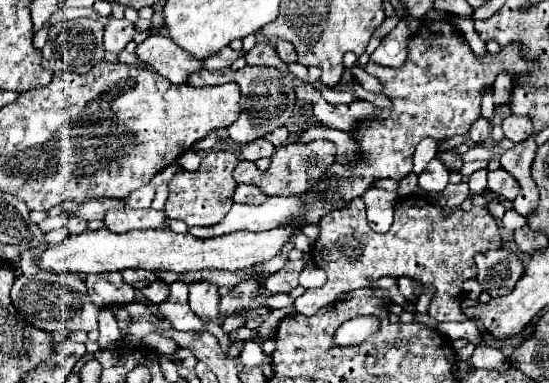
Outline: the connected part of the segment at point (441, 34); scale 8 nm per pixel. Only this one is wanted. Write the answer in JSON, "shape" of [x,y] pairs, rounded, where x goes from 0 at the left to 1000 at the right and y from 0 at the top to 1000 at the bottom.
{"shape":[[[781,52],[781,57],[767,57],[756,94],[745,104],[745,146],[741,146],[741,162],[734,172],[701,178],[701,172],[687,172],[687,167],[672,162],[665,183],[694,209],[694,219],[701,225],[698,245],[716,261],[716,287],[694,287],[690,308],[687,308],[690,319],[672,319],[665,339],[647,345],[647,360],[654,371],[654,397],[661,407],[661,423],[654,433],[632,439],[632,433],[610,423],[607,439],[588,460],[588,470],[570,491],[570,501],[617,496],[617,501],[625,501],[632,527],[661,512],[665,496],[676,486],[676,475],[687,465],[716,465],[727,475],[734,460],[741,460],[752,444],[756,381],[774,355],[785,355],[792,366],[811,366],[811,360],[821,360],[829,350],[851,350],[858,324],[876,303],[876,240],[880,240],[880,230],[898,225],[909,183],[923,183],[931,198],[942,198],[942,193],[956,193],[964,183],[964,167],[956,157],[949,157],[942,120],[913,125],[909,146],[887,141],[883,151],[869,157],[854,125],[854,115],[847,110],[843,89],[821,57],[811,57],[811,52],[807,57],[785,57]]]}

